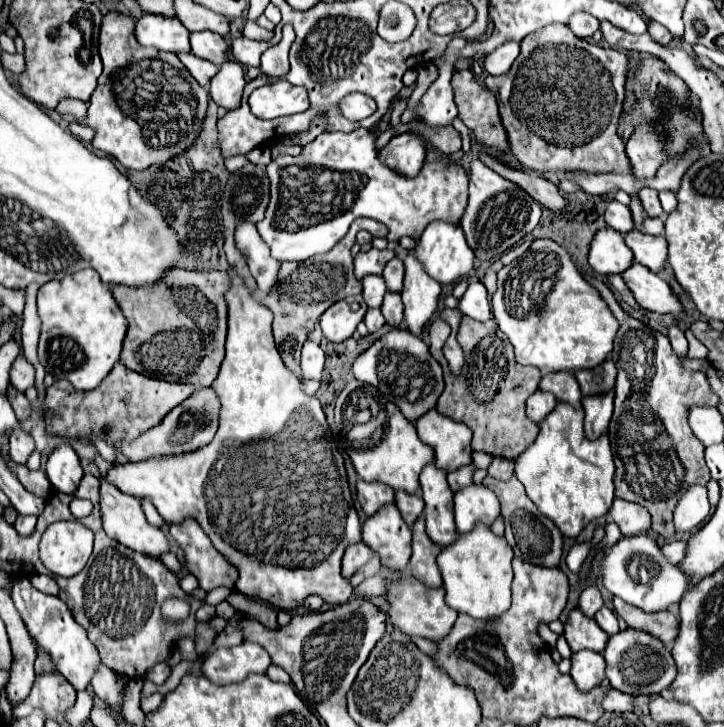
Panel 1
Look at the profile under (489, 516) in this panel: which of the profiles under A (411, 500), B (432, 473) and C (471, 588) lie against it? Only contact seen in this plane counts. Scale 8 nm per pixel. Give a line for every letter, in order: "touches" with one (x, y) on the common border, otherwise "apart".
A: apart
B: touches (453, 515)
C: touches (474, 527)

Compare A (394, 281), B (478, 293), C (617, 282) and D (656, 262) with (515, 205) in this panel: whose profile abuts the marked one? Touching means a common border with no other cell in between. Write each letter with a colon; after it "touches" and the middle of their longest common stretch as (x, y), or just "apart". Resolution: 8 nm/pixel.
A: apart
B: apart
C: apart
D: apart

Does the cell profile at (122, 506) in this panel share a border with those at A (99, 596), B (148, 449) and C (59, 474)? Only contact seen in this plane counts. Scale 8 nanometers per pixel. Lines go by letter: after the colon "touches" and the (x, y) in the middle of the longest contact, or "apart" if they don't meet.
A: touches (116, 539)
B: apart
C: apart

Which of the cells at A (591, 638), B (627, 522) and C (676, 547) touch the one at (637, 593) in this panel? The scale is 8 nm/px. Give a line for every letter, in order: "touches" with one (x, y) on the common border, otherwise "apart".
A: apart
B: touches (637, 534)
C: touches (665, 557)

